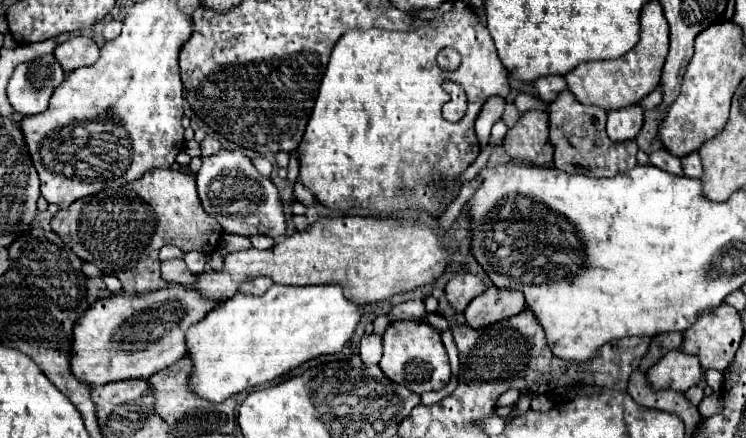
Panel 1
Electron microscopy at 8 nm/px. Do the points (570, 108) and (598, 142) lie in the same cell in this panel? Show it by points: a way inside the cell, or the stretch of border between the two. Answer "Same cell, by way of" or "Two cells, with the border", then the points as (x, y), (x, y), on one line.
Same cell, by way of (587, 124)

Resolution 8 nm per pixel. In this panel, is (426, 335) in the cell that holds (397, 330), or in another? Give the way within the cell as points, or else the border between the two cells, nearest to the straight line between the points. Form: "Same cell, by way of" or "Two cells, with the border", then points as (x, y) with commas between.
Same cell, by way of (412, 330)

